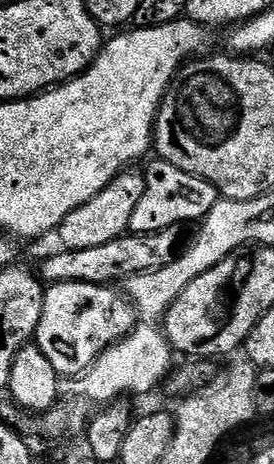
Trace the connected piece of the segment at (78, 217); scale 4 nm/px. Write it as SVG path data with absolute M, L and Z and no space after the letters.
M130 167L124 173L120 173L99 195L95 195L83 207L71 211L67 219L55 231L60 243L66 249L84 251L87 247L99 247L103 243L111 243L111 239L119 239L129 232L131 214L135 212L135 206L143 195L145 186L145 174L140 168Z

